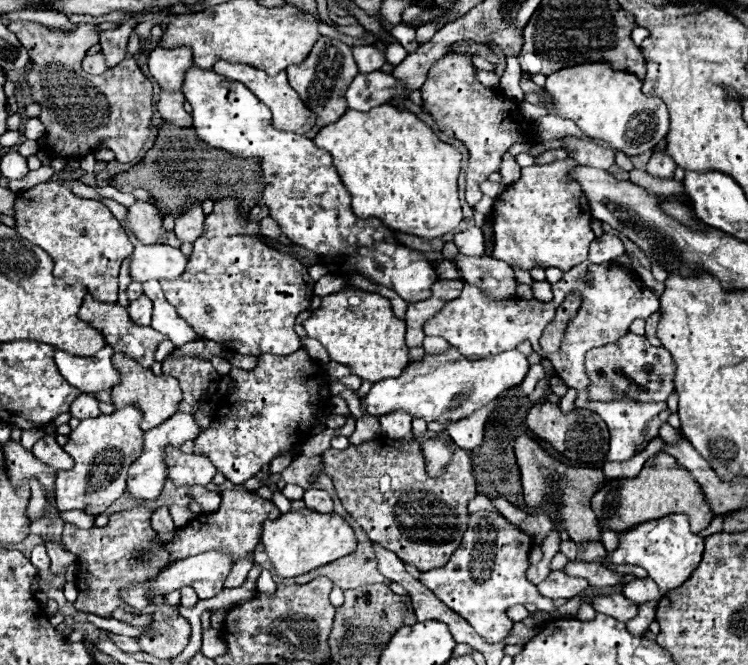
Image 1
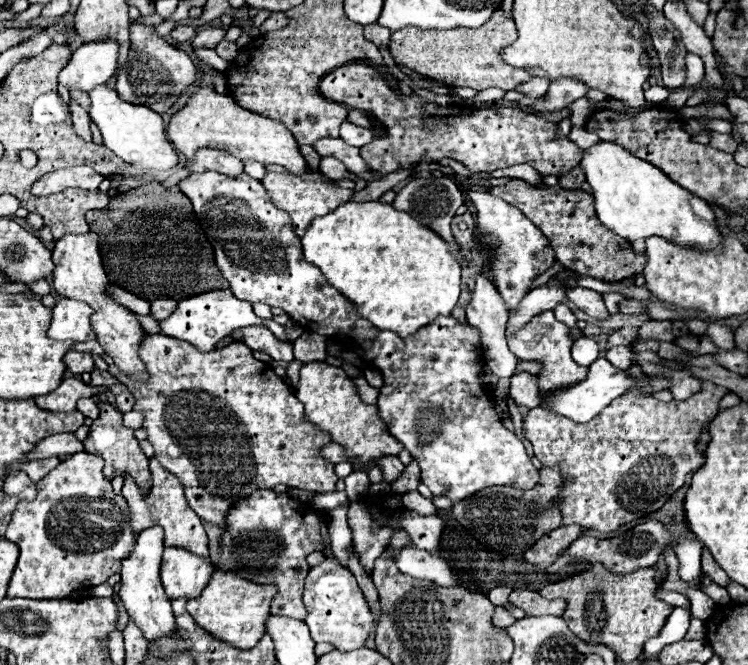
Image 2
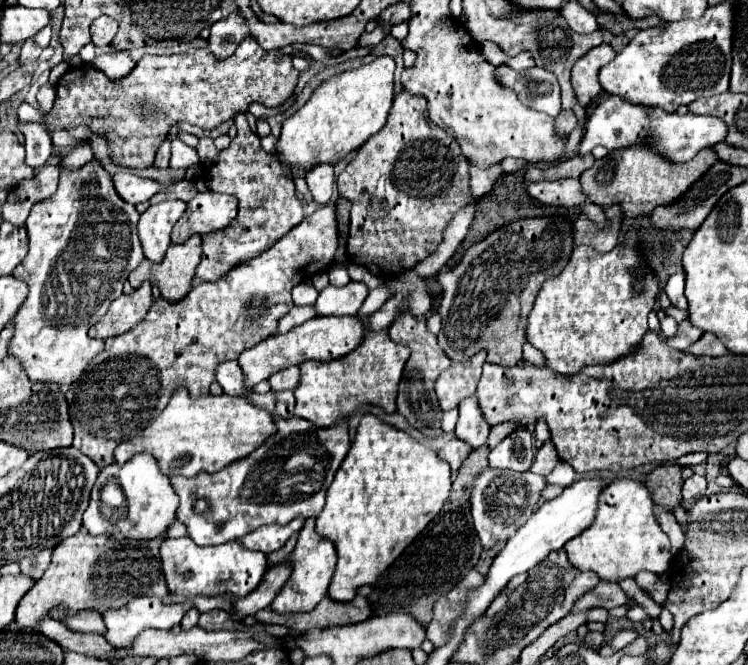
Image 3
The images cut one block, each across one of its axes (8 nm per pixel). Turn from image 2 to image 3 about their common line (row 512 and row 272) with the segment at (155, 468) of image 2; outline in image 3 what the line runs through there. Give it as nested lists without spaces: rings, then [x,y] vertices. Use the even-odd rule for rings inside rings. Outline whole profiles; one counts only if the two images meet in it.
[[[196,234],[182,246],[172,244],[166,252],[166,258],[160,264],[146,262],[130,272],[128,282],[132,288],[140,288],[144,280],[158,286],[160,294],[168,302],[180,302],[190,290],[196,268],[202,258],[202,238]]]

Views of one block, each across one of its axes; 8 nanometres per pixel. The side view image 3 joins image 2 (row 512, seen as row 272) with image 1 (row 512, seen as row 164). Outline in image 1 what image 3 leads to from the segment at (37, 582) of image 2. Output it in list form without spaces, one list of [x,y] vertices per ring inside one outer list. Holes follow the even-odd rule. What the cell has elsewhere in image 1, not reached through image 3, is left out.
[[[126,406],[114,414],[82,420],[80,426],[68,434],[68,442],[62,448],[74,458],[74,468],[56,472],[56,506],[60,512],[84,508],[84,512],[98,516],[122,498],[126,472],[142,452],[144,432],[140,430],[140,420],[142,412],[134,406]]]

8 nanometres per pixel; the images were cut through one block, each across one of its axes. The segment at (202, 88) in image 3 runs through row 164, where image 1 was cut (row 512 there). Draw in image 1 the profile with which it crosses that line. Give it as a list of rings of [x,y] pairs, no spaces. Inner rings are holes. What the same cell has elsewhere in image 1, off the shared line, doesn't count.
[[[144,506],[118,512],[110,516],[110,522],[104,528],[90,528],[90,530],[80,530],[74,524],[64,524],[62,532],[62,542],[64,546],[76,554],[78,560],[78,574],[76,574],[76,586],[78,586],[78,600],[74,606],[78,612],[92,612],[102,618],[110,618],[110,614],[116,608],[126,606],[118,594],[118,590],[126,584],[140,584],[146,582],[146,576],[154,578],[156,572],[164,570],[170,566],[168,558],[170,554],[164,550],[164,544],[152,542],[156,532],[150,528],[150,516],[152,512],[146,510]],[[138,548],[150,550],[148,560],[138,564],[132,560],[132,552]]]

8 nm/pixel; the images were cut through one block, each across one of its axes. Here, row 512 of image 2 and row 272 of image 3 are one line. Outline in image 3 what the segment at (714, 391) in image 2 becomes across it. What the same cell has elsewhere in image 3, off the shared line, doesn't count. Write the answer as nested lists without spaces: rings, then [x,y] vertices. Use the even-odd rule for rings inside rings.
[[[628,230],[626,242],[618,244],[606,254],[598,254],[590,246],[578,246],[574,248],[572,258],[568,260],[562,274],[550,282],[544,282],[528,316],[526,340],[544,354],[548,368],[564,376],[576,374],[580,368],[590,364],[610,364],[628,348],[642,342],[644,334],[648,332],[646,318],[656,304],[658,292],[658,282],[652,270],[646,266],[644,256],[638,252],[636,230]]]

